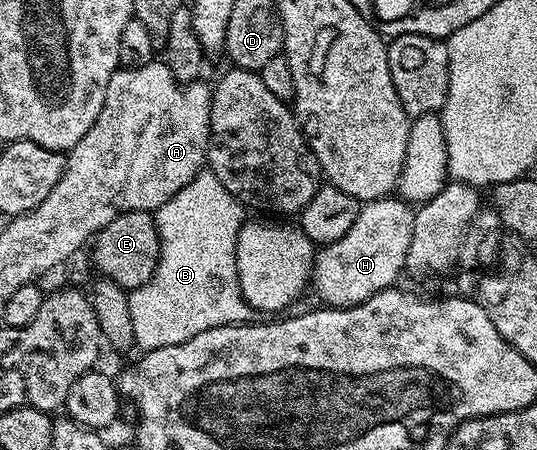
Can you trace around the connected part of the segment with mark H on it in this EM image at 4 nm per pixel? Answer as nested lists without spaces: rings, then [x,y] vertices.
[[[399,196],[380,197],[361,204],[354,227],[334,243],[323,246],[312,262],[311,288],[325,306],[348,309],[351,305],[370,299],[375,293],[391,289],[406,269],[406,255],[410,251],[410,235],[414,235],[413,206]]]

